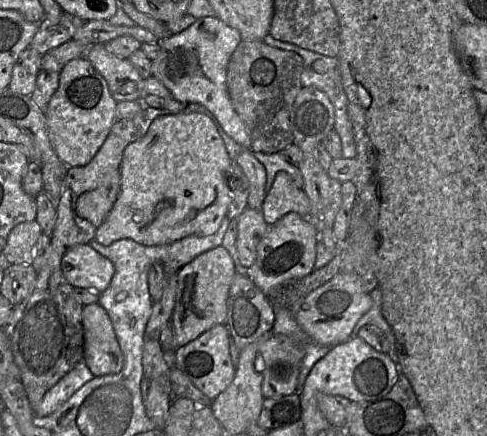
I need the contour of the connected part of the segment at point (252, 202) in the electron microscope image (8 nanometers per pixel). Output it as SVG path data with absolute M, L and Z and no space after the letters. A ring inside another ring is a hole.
M244 148L235 159L249 180L248 208L261 210L266 197L266 169L250 148Z

